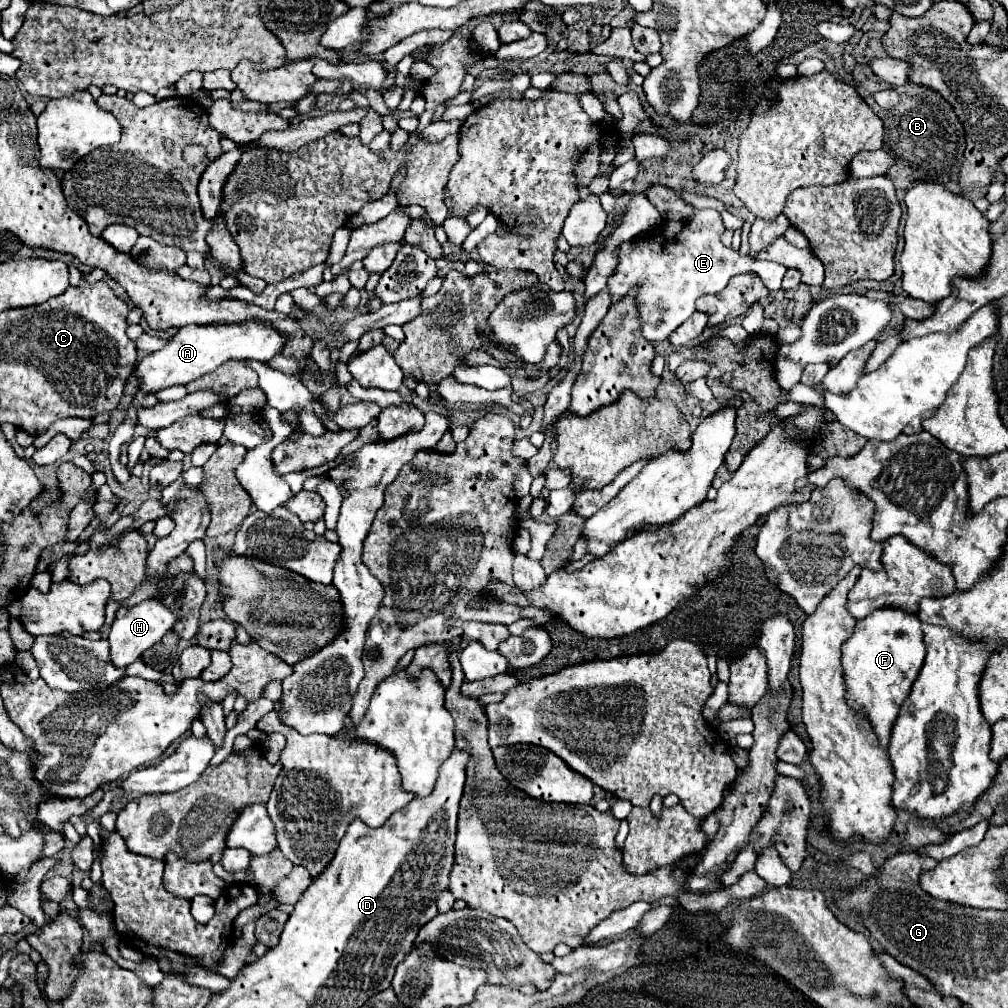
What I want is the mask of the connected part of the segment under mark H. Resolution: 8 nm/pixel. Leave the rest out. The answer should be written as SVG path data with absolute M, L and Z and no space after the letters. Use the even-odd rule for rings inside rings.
M146 599L144 603L126 607L122 605L116 613L112 631L108 635L110 641L110 659L116 667L128 667L130 663L134 663L136 659L140 659L140 655L150 649L154 643L158 643L178 621L180 617L176 613L172 613L168 607L164 607L160 601L156 599Z

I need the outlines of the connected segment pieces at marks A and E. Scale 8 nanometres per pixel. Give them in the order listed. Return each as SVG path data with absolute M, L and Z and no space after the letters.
M246 321L242 325L188 325L176 331L176 335L158 351L146 355L132 371L138 379L140 393L156 393L172 385L186 385L230 359L256 359L270 361L284 347L284 337L268 323Z
M696 209L696 215L692 219L686 221L664 221L662 227L654 229L650 233L650 241L626 241L620 247L620 263L614 271L614 275L610 275L608 279L608 289L612 295L612 301L622 299L624 293L628 293L628 289L638 287L640 291L640 321L642 321L642 335L650 341L664 341L670 337L670 333L680 327L696 309L694 303L700 295L706 293L718 293L726 287L726 283L730 281L730 277L740 275L740 273L756 273L764 285L770 291L781 289L783 277L786 269L782 265L770 263L770 261L756 261L750 259L748 255L740 255L738 251L732 251L728 247L722 245L720 235L724 233L724 225L722 225L722 217L716 209Z

